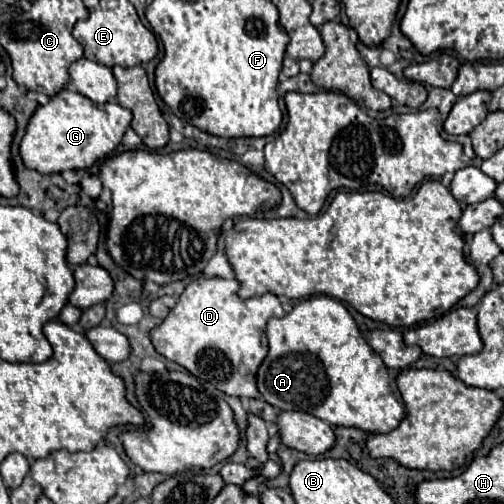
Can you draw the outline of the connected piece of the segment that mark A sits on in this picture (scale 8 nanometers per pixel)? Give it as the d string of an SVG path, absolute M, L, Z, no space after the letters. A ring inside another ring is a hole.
M310 297L282 319L270 319L266 335L270 351L258 369L258 389L276 409L310 413L334 427L358 427L368 433L390 433L408 415L394 373L366 343L338 299Z

